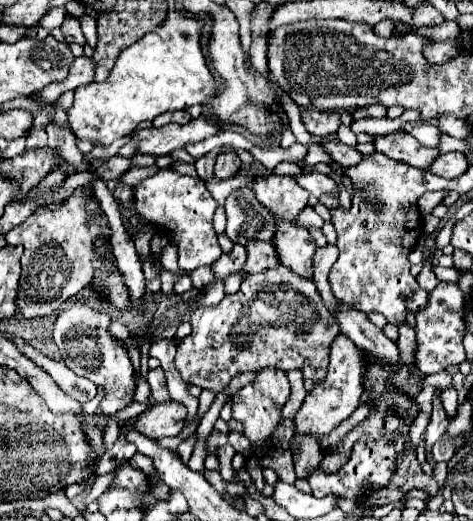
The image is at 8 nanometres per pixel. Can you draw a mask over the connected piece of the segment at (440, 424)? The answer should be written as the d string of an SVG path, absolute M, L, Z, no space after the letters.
M433 398L433 414L431 414L431 420L429 420L429 426L427 426L427 430L425 430L425 452L429 454L429 448L433 448L433 444L437 442L437 440L441 440L441 436L445 434L445 430L447 430L447 424L449 424L449 420L447 420L447 414L445 414L445 410L443 410L443 404L441 404L441 400L437 398Z

